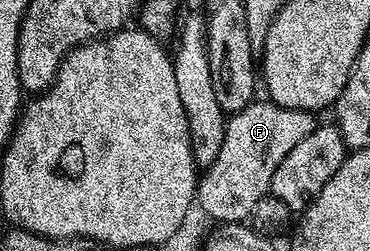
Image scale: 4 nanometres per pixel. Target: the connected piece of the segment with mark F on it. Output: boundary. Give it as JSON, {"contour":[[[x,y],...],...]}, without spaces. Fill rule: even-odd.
{"contour":[[[256,98],[249,106],[245,106],[245,110],[228,115],[225,142],[221,142],[217,162],[210,164],[199,177],[198,207],[203,207],[204,214],[212,216],[215,222],[238,224],[246,221],[255,210],[258,200],[272,191],[277,166],[285,162],[285,158],[291,155],[292,150],[297,148],[302,140],[309,138],[309,134],[315,127],[317,127],[316,113],[286,108],[280,104],[274,104],[270,98]]]}

